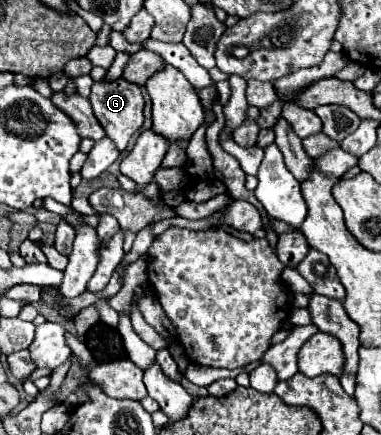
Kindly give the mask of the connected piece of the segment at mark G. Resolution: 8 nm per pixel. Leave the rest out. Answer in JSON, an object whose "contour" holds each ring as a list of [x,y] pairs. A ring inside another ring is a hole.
{"contour":[[[117,78],[117,80],[111,80],[111,82],[99,80],[99,82],[93,84],[89,100],[91,100],[91,106],[93,106],[93,114],[99,120],[99,124],[103,126],[105,134],[117,144],[119,150],[125,150],[129,138],[143,124],[145,100],[143,100],[139,86],[133,84],[133,82],[127,82],[125,78]]]}

